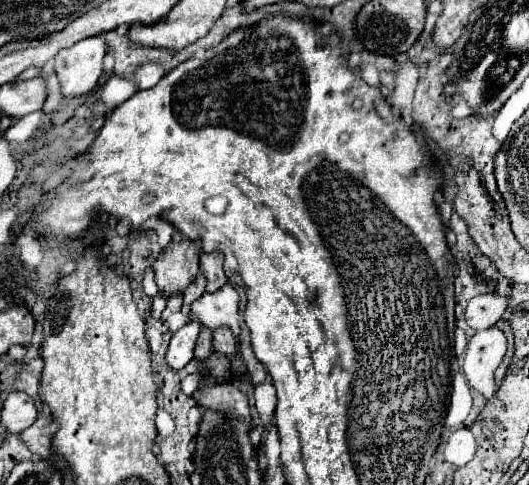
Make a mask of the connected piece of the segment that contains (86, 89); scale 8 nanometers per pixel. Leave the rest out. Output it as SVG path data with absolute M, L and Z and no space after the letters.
M97 35L57 53L55 75L61 83L63 97L71 99L93 91L103 73L105 51L105 41Z

